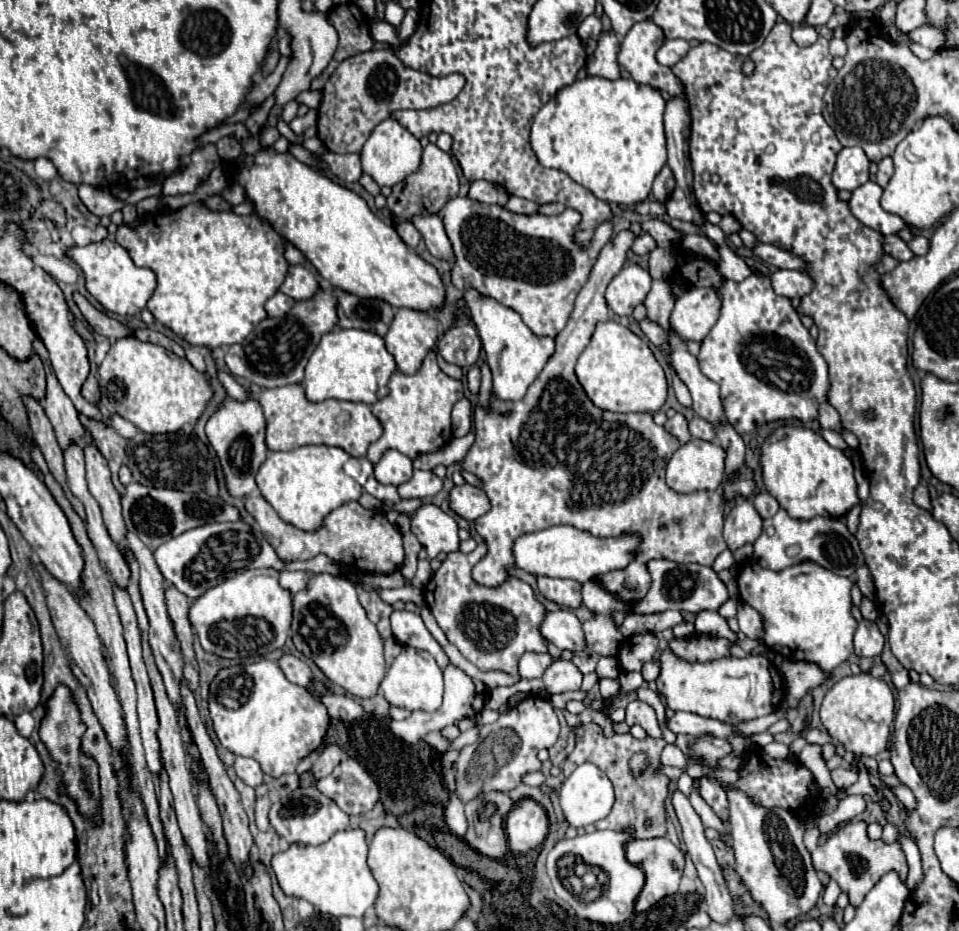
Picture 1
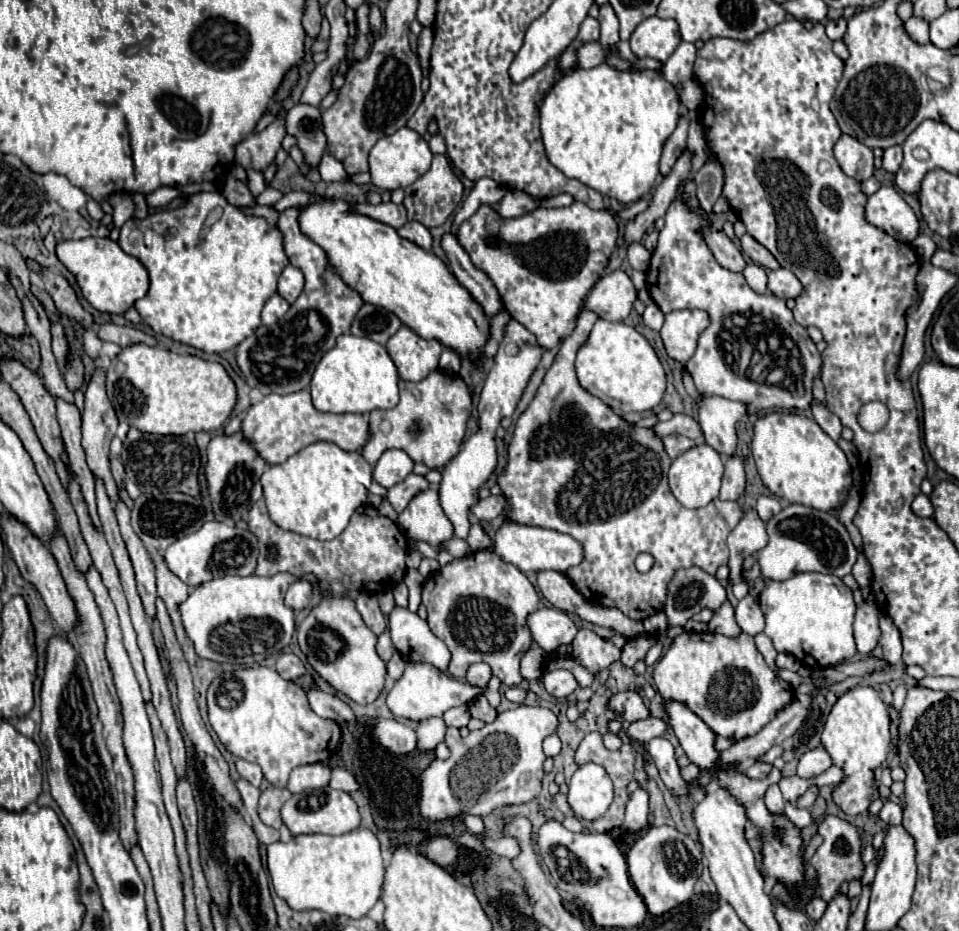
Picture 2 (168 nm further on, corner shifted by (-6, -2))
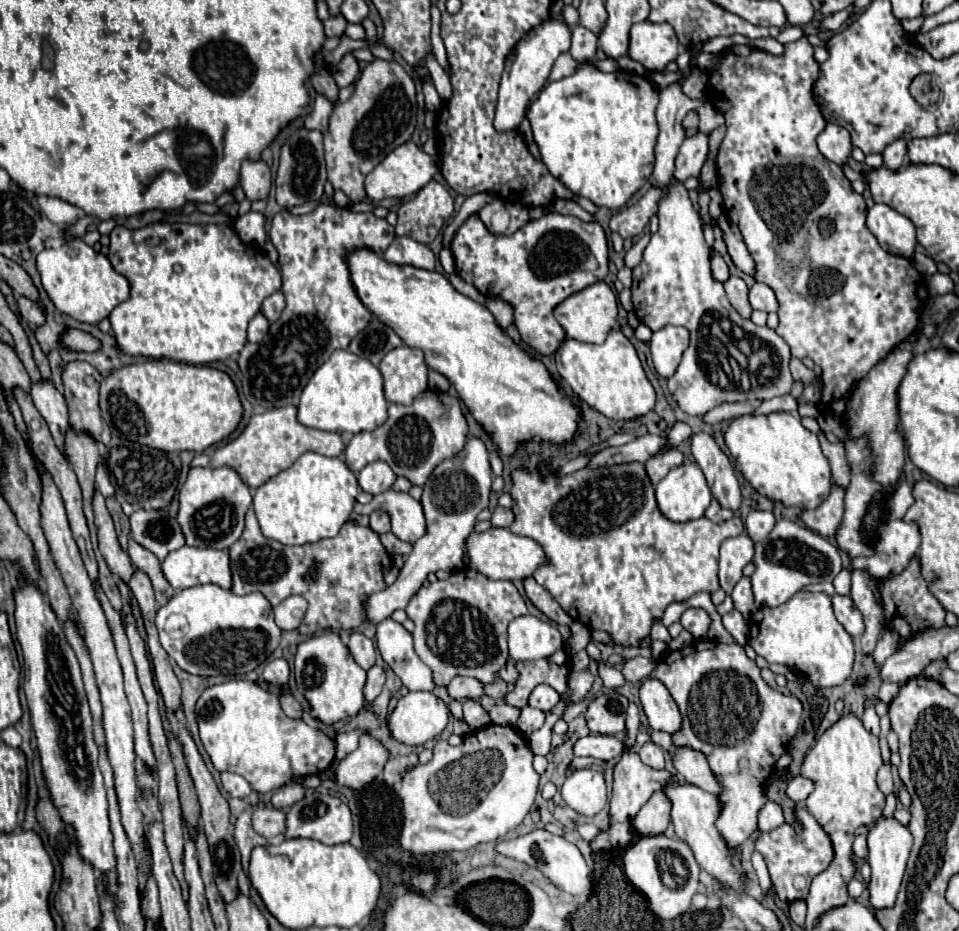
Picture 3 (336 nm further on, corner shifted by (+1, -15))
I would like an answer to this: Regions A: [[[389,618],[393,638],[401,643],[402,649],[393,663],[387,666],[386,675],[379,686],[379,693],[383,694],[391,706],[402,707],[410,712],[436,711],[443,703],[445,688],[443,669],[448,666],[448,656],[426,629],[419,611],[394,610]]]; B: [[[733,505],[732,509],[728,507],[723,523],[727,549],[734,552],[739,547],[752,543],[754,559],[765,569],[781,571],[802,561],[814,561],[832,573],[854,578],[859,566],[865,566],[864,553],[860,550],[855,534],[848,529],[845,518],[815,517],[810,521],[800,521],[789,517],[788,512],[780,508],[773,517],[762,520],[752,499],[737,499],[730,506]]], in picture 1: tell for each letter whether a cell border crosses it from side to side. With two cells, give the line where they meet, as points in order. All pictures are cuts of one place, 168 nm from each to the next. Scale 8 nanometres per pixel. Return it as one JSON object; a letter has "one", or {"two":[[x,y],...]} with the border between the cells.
{"A":{"two":[[402,646],[410,644],[425,650],[442,669]]},"B":{"two":[[763,520],[761,531],[753,543]]}}

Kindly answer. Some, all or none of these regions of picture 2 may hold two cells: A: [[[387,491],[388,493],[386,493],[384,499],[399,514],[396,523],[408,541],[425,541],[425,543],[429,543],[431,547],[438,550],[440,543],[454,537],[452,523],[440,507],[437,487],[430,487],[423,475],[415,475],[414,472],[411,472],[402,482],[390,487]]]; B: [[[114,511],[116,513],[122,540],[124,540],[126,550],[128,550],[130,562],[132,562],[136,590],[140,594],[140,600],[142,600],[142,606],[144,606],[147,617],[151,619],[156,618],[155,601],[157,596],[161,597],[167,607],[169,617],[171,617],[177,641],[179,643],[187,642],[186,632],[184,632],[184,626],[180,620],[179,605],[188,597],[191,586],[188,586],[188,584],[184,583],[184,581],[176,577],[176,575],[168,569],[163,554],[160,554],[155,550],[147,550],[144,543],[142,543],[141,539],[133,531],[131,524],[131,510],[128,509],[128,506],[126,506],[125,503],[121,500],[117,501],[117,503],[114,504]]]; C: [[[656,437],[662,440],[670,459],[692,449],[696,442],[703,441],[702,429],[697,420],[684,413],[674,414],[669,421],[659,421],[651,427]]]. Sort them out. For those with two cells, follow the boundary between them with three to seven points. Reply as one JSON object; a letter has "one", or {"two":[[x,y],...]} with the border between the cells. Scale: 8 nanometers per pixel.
{"A":{"two":[[429,487],[420,490],[399,514]]},"B":{"two":[[150,551],[149,553],[154,565],[157,595]]},"C":{"two":[[662,440],[670,434],[682,434],[697,441]]}}

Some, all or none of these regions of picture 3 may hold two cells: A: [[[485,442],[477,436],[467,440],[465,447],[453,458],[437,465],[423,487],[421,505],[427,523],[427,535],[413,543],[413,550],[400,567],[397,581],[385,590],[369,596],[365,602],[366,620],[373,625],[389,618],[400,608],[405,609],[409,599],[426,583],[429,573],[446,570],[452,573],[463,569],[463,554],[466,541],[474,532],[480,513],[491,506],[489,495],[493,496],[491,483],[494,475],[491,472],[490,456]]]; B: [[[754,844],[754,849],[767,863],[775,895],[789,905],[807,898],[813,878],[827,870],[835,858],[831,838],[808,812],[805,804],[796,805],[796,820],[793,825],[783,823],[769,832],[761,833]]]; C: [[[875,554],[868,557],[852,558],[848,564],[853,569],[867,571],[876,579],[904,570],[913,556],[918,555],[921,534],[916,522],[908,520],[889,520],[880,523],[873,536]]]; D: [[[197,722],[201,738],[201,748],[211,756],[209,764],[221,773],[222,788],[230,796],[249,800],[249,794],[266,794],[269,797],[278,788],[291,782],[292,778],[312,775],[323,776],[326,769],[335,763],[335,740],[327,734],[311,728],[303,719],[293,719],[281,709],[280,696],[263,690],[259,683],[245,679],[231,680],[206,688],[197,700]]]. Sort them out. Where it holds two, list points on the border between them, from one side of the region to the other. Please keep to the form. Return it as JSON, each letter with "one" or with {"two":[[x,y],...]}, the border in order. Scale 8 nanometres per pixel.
{"A":"one","B":"one","C":"one","D":{"two":[[221,773],[226,770],[238,773],[248,783],[253,793]]}}

